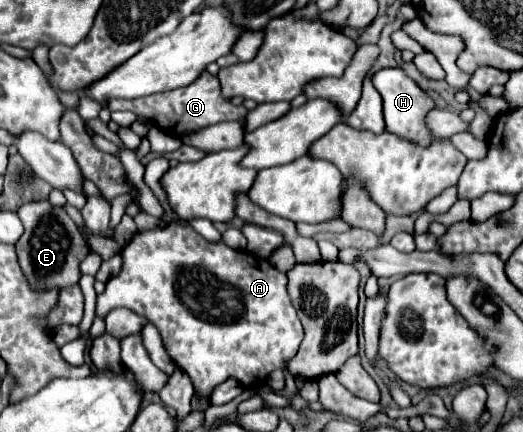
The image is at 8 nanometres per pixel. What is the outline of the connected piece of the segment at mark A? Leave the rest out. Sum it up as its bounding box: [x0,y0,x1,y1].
[97,224,303,398]

